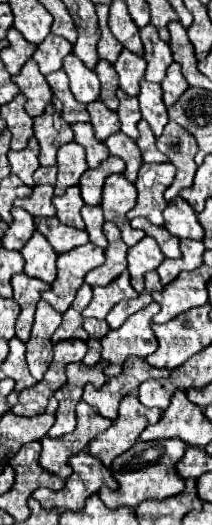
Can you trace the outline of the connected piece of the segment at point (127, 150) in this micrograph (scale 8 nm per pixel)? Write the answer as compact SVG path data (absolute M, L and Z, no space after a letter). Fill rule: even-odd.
M113 133L111 137L105 139L105 145L109 147L111 155L117 155L121 157L125 163L127 163L127 169L125 169L125 177L135 183L137 179L137 173L139 173L139 167L143 165L143 159L141 159L141 151L137 147L137 143L133 139L129 139L125 133Z

